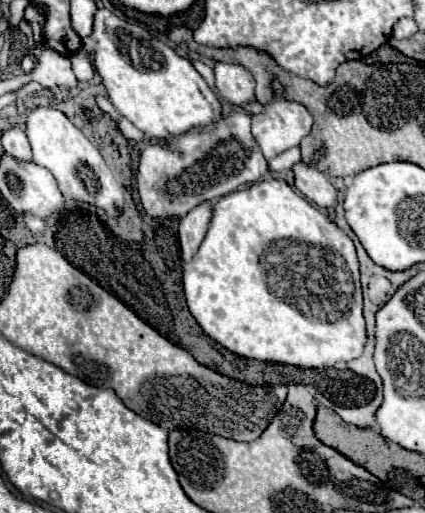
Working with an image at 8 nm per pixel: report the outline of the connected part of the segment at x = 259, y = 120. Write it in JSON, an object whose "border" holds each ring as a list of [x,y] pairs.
{"border":[[[276,99],[266,105],[266,111],[252,117],[252,135],[264,157],[270,161],[282,151],[300,145],[302,137],[312,127],[312,115],[300,103]]]}

